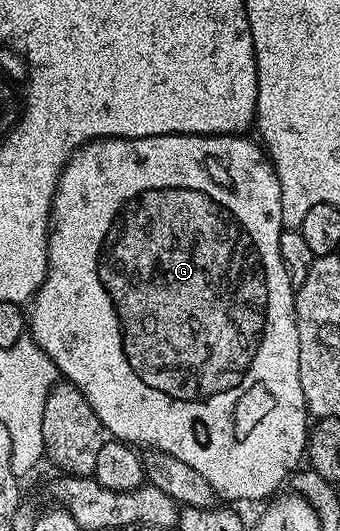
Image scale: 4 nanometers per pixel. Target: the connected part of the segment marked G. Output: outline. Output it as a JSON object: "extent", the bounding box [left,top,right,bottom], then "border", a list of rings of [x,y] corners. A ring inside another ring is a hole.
{"extent":[27,134,311,502],"border":[[[160,134],[146,138],[96,138],[94,142],[86,142],[78,150],[74,150],[61,179],[57,181],[57,191],[53,197],[53,213],[49,215],[49,274],[43,280],[37,293],[31,299],[31,307],[27,314],[27,330],[37,339],[39,348],[57,365],[57,373],[64,381],[70,382],[95,408],[99,420],[106,431],[116,441],[127,442],[134,447],[159,450],[162,454],[175,456],[175,460],[183,460],[183,464],[191,464],[207,484],[211,484],[214,495],[230,498],[233,502],[257,502],[260,498],[269,500],[282,489],[281,486],[290,481],[291,475],[302,465],[307,454],[307,443],[311,429],[310,419],[305,409],[303,388],[299,384],[299,328],[297,327],[297,307],[295,305],[295,287],[289,280],[289,273],[283,264],[283,256],[279,256],[279,240],[281,239],[283,204],[279,180],[268,153],[249,136],[239,134]]]}

